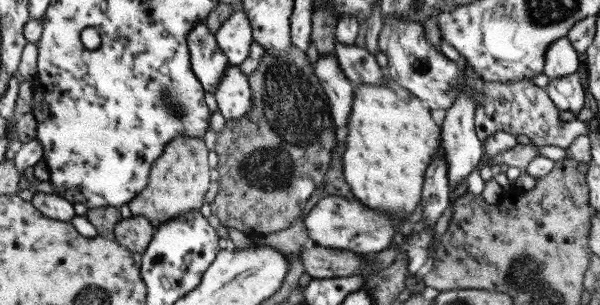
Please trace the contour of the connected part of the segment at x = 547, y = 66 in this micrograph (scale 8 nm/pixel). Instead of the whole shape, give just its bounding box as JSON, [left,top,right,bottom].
[543,37,579,78]

